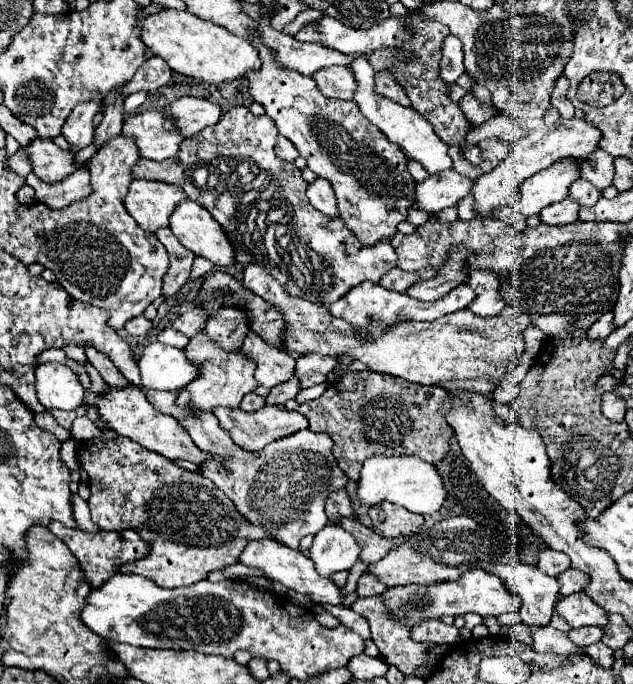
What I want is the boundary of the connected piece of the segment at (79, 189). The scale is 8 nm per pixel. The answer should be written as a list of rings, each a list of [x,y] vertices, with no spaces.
[[[77,170],[77,172],[69,174],[67,180],[59,180],[57,184],[45,184],[43,180],[37,180],[35,174],[29,174],[25,178],[25,184],[35,188],[39,202],[43,202],[45,206],[49,206],[53,210],[65,208],[67,204],[91,194],[87,170]]]

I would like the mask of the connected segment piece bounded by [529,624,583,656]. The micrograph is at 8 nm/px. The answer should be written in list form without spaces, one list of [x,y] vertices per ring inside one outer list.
[[[551,624],[545,628],[529,628],[531,638],[533,638],[533,650],[535,652],[553,652],[553,654],[577,654],[583,652],[577,644],[573,644],[565,632],[555,630]]]

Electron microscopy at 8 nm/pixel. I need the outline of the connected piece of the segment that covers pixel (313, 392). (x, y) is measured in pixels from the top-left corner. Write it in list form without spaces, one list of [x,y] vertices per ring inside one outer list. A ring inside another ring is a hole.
[[[317,384],[317,386],[305,388],[305,390],[301,390],[301,392],[295,396],[295,400],[297,400],[297,402],[307,402],[307,400],[319,398],[319,396],[321,396],[321,394],[327,390],[327,386],[329,386],[329,384]]]

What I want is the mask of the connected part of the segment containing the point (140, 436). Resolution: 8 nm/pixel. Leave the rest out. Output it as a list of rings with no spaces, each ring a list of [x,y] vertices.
[[[127,384],[125,388],[107,388],[107,392],[103,392],[103,394],[95,394],[95,392],[87,390],[85,404],[95,406],[99,418],[111,430],[115,430],[119,436],[127,436],[133,442],[139,442],[141,446],[145,446],[153,452],[159,452],[161,456],[165,456],[169,460],[191,460],[197,466],[201,466],[205,460],[211,458],[207,452],[201,452],[193,444],[193,440],[189,438],[185,428],[181,428],[181,424],[177,424],[177,420],[173,420],[173,416],[165,416],[159,410],[155,410],[155,406],[147,400],[145,392],[139,386]]]

